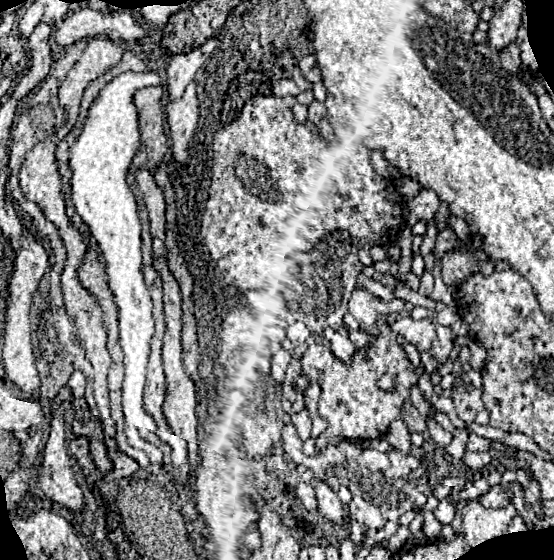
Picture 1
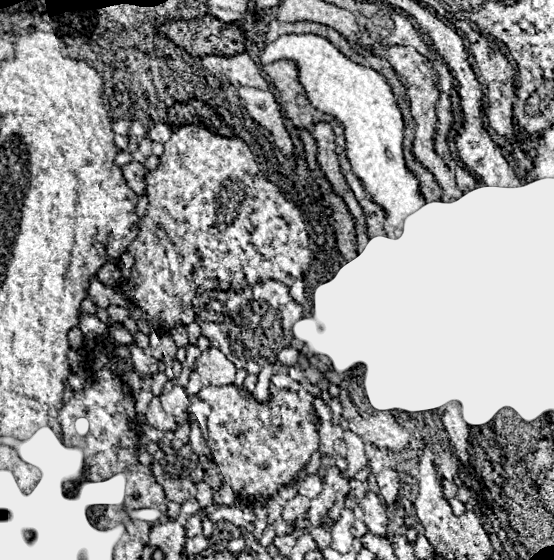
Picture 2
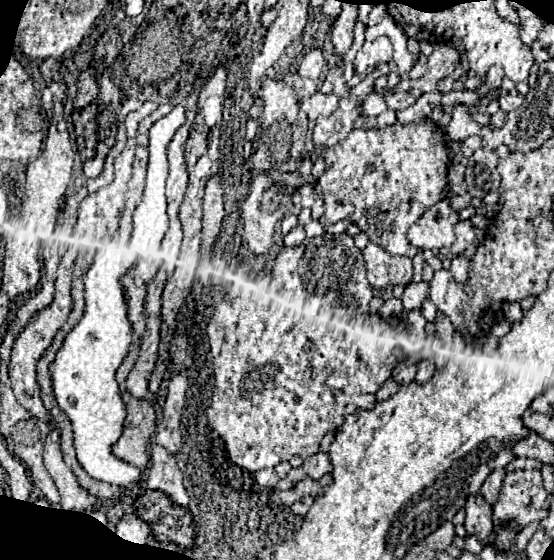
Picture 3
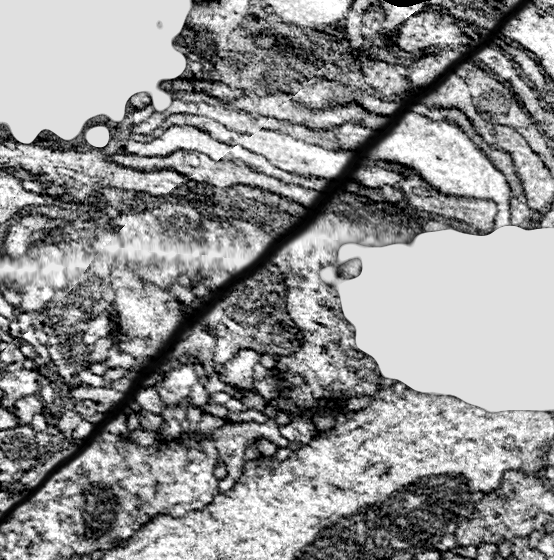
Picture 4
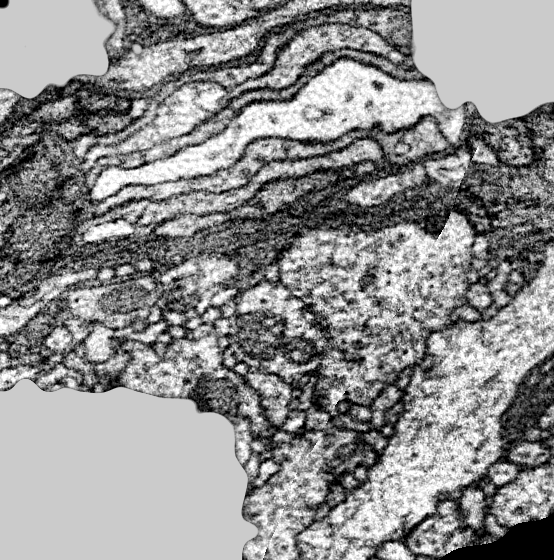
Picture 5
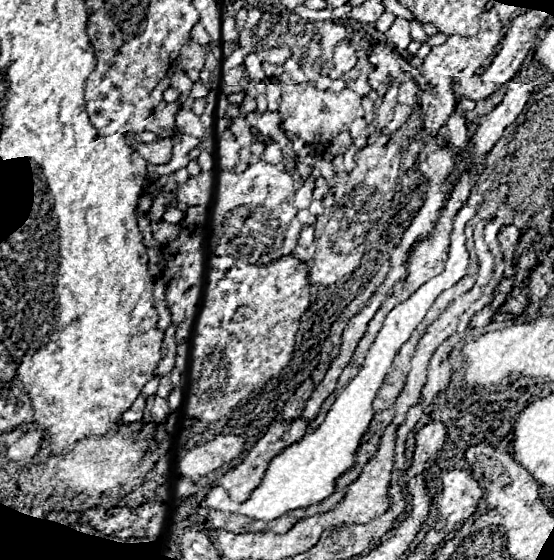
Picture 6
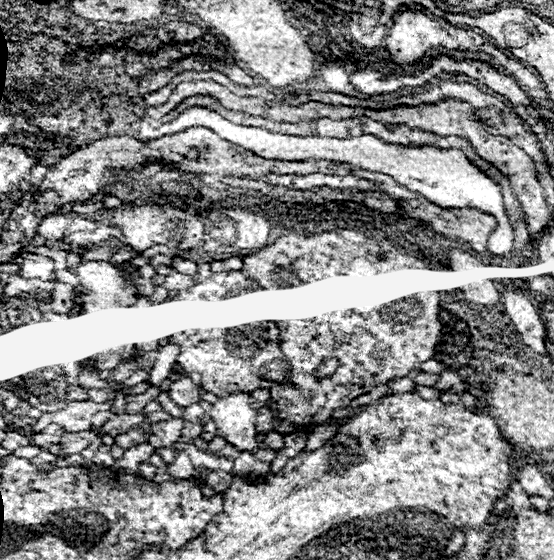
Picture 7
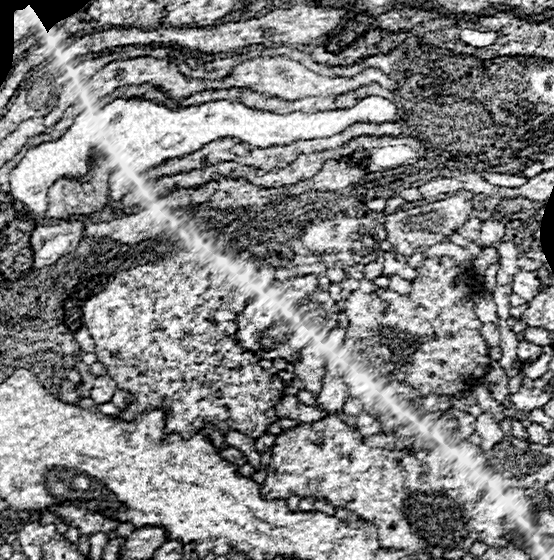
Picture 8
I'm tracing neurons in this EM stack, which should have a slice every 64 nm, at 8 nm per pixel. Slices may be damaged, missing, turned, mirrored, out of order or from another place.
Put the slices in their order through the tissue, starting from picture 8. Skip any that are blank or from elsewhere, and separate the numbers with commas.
8, 5, 3, 2, 1, 4, 6, 7

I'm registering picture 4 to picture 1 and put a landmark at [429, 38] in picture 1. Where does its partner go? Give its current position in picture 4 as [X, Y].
[463, 487]

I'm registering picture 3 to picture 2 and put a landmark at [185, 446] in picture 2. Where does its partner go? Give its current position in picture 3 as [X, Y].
[459, 191]

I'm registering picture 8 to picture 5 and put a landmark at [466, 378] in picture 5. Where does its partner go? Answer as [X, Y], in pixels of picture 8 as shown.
[156, 456]

